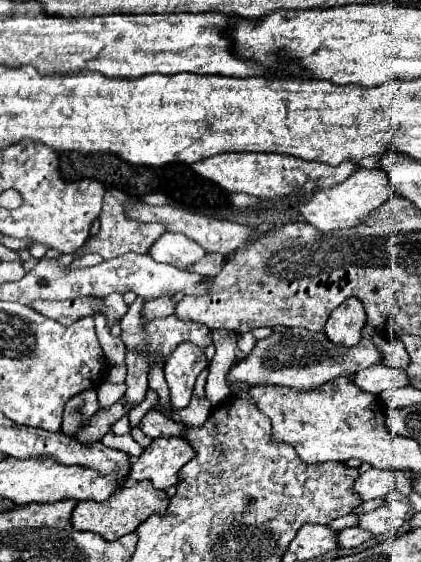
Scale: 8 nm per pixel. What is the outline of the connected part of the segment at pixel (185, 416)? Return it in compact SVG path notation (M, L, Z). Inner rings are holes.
M193 394L193 398L191 398L187 408L183 408L183 410L171 408L171 418L177 420L177 422L189 424L189 426L203 426L203 422L207 420L209 412L211 412L211 402L207 400L207 396L199 398L197 394Z

